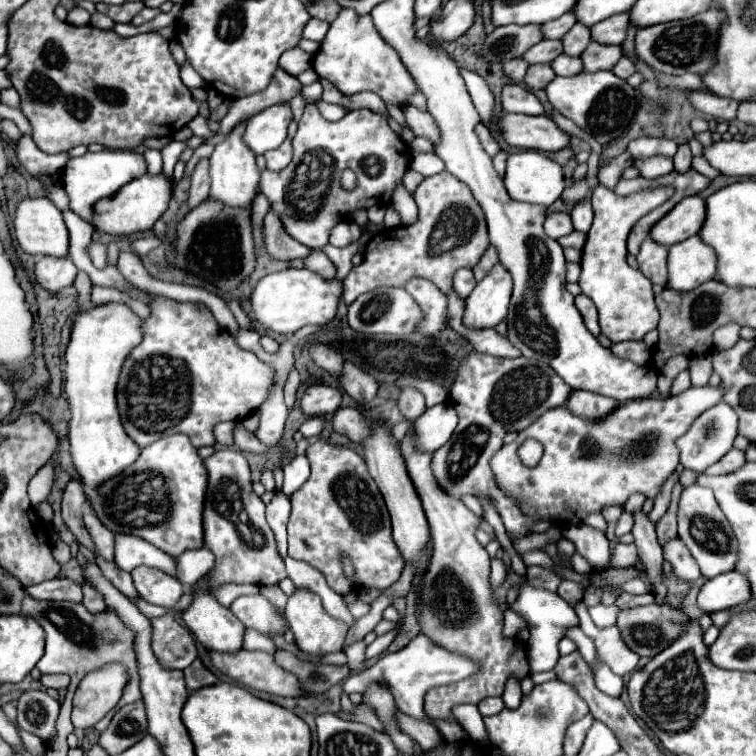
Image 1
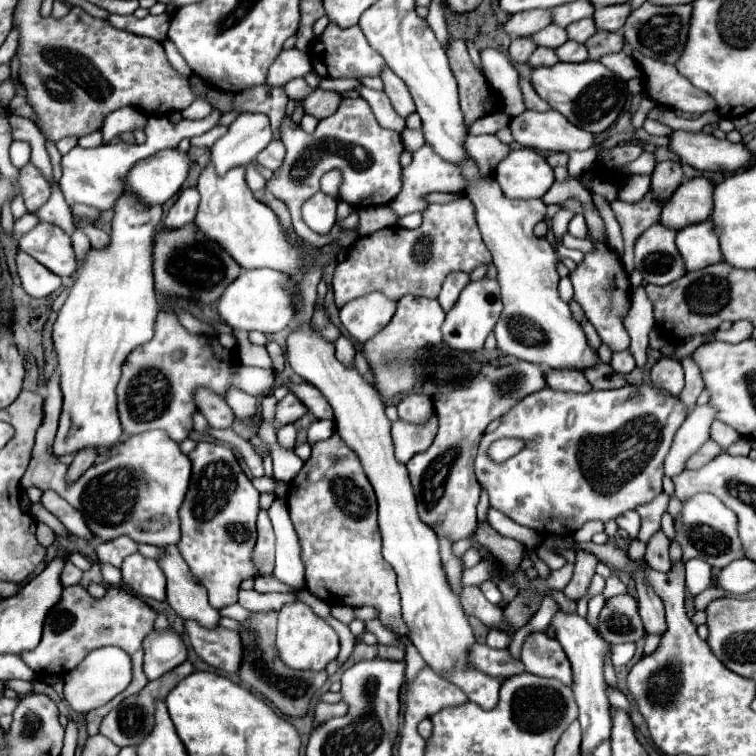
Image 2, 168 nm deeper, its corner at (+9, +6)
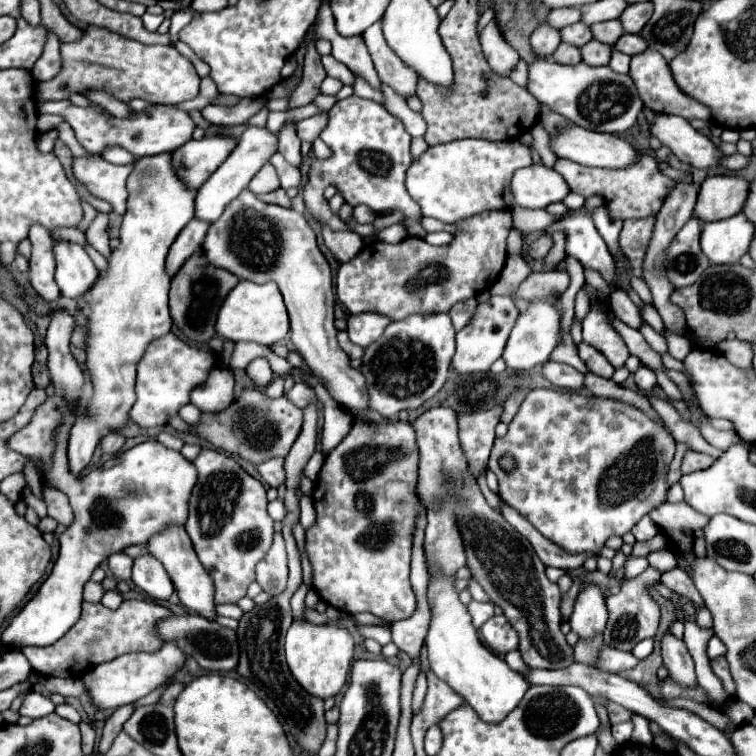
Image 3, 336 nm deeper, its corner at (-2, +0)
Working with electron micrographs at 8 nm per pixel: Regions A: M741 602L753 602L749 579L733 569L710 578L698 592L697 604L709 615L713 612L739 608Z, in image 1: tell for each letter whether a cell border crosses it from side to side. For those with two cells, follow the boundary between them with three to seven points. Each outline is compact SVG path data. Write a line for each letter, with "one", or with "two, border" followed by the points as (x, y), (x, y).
A: one

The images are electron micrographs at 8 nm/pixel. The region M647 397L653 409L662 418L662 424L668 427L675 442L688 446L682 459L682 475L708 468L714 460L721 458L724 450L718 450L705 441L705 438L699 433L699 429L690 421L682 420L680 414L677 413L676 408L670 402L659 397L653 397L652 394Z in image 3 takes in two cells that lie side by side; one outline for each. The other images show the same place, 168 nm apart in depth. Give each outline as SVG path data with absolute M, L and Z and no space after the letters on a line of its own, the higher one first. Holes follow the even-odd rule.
M652 394L647 397L653 409L662 418L662 424L668 427L669 433L676 443L683 443L688 446L688 449L708 454L714 460L721 458L724 450L718 450L705 441L705 438L699 433L699 429L690 421L682 420L680 414L677 413L676 408L670 402L659 397L653 397Z
M687 449L683 455L681 472L682 475L696 472L696 470L703 470L713 464L714 458L702 452L696 452L692 449Z

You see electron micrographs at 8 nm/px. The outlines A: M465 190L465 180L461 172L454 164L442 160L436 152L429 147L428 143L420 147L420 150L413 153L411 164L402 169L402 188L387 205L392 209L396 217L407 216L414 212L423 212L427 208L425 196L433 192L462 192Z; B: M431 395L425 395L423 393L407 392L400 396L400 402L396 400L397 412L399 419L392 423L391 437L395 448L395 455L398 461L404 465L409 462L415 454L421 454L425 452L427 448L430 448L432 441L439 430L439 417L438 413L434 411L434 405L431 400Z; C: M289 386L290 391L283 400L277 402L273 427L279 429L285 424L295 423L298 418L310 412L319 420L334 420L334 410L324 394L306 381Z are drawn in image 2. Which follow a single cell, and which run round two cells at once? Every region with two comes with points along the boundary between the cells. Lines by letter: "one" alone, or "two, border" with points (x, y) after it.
A: one
B: two, border (433, 411), (421, 422), (414, 423), (398, 419)
C: two, border (290, 391), (301, 401), (309, 411)

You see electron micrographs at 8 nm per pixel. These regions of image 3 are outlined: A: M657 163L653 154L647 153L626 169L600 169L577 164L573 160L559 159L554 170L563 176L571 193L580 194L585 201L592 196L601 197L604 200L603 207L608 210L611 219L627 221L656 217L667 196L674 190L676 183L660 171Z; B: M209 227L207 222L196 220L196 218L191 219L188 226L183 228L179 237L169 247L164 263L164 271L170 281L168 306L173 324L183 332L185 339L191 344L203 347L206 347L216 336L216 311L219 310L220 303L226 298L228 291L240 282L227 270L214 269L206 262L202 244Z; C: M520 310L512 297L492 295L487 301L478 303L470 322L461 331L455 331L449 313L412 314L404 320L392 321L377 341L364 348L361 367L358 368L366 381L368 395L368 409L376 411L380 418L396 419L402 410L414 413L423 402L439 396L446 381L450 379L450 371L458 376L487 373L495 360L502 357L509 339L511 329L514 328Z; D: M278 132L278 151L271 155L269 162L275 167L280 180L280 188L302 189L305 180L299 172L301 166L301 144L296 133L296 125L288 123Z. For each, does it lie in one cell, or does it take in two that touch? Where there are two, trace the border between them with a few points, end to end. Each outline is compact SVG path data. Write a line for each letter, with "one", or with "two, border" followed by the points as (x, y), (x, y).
A: one
B: two, border (201, 249), (195, 251), (169, 280)
C: two, border (456, 331), (455, 349), (450, 359), (451, 369)
D: two, border (277, 151), (289, 164), (298, 169)

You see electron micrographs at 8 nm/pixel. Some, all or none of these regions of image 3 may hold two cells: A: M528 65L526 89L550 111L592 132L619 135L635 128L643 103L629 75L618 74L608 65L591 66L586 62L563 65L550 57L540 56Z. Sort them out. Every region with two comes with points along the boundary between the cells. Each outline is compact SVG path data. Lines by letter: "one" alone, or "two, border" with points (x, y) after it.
A: one

